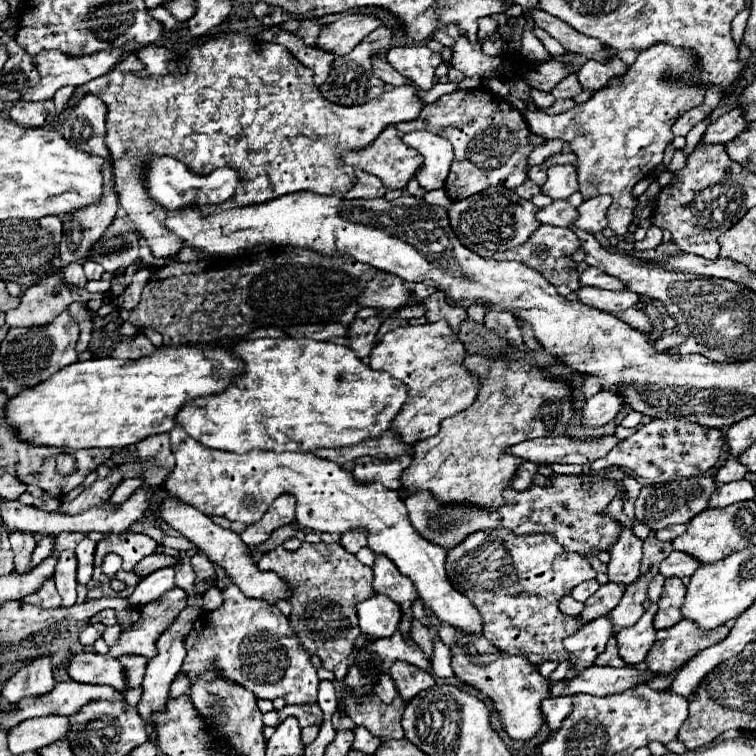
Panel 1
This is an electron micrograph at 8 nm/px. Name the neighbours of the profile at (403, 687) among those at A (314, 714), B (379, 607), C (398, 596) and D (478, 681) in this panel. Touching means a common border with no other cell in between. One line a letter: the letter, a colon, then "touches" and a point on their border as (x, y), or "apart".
A: apart
B: apart
C: apart
D: apart

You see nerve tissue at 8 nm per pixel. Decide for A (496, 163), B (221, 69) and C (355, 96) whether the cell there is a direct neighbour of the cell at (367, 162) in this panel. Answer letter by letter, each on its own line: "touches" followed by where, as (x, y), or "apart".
A: touches (397, 130)
B: touches (362, 149)
C: apart

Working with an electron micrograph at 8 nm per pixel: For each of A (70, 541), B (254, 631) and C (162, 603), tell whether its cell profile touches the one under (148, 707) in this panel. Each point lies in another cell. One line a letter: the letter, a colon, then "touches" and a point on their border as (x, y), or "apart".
A: apart
B: touches (184, 643)
C: touches (164, 631)

